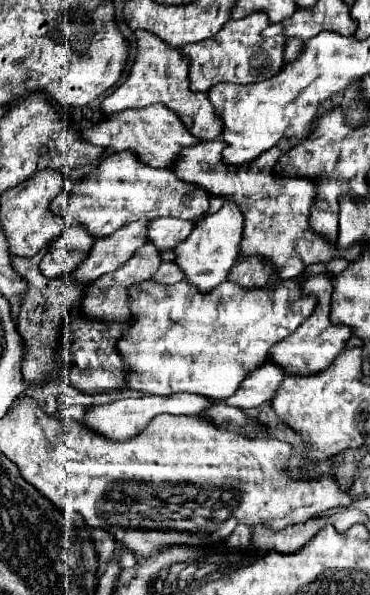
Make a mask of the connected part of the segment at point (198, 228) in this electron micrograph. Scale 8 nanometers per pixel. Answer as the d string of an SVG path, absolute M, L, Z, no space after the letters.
M225 200L219 212L207 214L195 224L195 230L183 240L177 248L177 264L185 272L187 282L193 282L199 290L213 290L215 286L223 284L235 266L237 258L241 256L241 240L243 240L243 212L233 200Z

